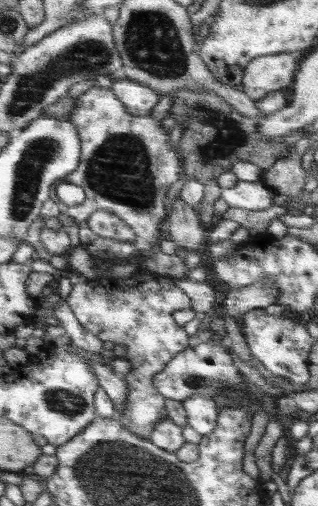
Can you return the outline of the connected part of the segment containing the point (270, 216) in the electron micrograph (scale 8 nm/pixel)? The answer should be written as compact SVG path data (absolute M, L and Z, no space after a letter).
M272 205L268 209L262 211L250 211L239 208L229 208L222 217L219 215L218 219L238 221L251 236L263 235L267 231L267 227L274 219L279 219L283 215L287 215L286 205Z

